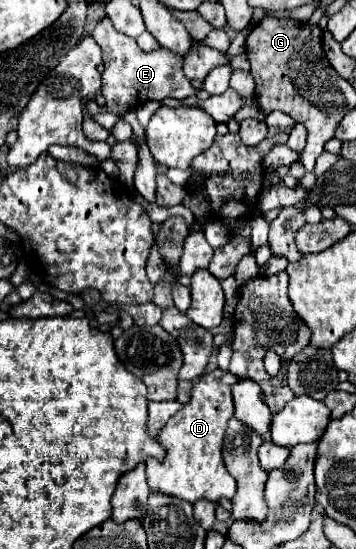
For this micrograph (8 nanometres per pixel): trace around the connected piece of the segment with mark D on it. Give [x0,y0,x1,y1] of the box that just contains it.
[145,368,237,504]

